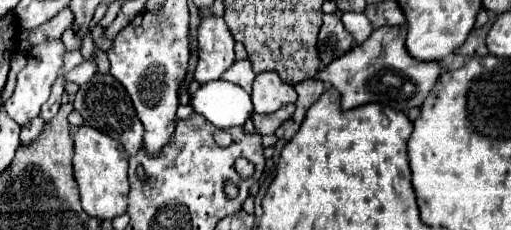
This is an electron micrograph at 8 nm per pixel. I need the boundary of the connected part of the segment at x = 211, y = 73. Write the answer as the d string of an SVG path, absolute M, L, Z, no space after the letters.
M204 17L198 27L198 67L194 79L204 85L222 77L236 61L234 39L222 17Z

